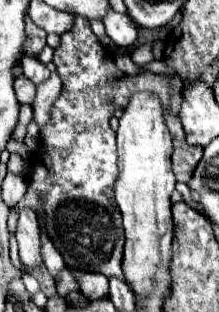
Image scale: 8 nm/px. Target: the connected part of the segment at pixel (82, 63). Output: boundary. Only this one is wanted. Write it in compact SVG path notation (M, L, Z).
M75 16L73 20L73 28L69 32L65 32L61 36L61 44L55 50L53 56L53 64L57 66L57 74L63 80L63 90L61 96L57 98L57 102L53 104L51 110L51 120L49 126L45 128L45 134L41 136L39 148L35 152L37 160L33 164L33 172L27 178L27 196L19 202L21 206L29 206L33 210L37 210L39 206L45 208L47 214L47 230L49 230L49 238L53 240L55 248L63 254L65 262L73 268L79 270L89 270L89 272L101 272L107 278L121 278L123 280L123 272L121 272L121 260L123 260L123 224L121 224L121 212L113 200L113 182L117 180L117 146L116 133L111 130L109 120L115 112L115 108L121 105L127 105L133 92L147 91L155 94L161 100L163 106L163 116L165 116L165 124L171 132L173 138L173 172L177 182L188 183L189 174L193 174L193 166L197 166L197 162L201 160L203 148L201 146L189 146L185 142L185 132L181 128L181 120L179 116L171 114L171 90L181 90L181 78L179 76L161 76L161 74L137 74L137 76L127 76L123 74L113 58L109 56L109 52L99 44L97 36L91 32L91 26L85 18Z

